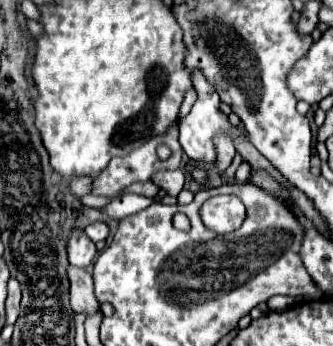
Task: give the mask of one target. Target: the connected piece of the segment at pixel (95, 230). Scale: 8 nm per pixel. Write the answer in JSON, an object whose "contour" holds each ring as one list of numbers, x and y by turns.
{"contour":[[95,221,93,225,87,225,87,227,85,227,85,233,91,237,93,243,97,243,97,241,107,239,109,233,111,233,111,229,109,229,109,225,103,223,103,221]]}

